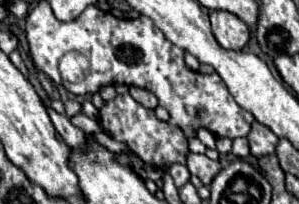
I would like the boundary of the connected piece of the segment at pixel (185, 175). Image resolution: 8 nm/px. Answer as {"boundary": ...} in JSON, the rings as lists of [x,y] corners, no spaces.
{"boundary":[[[173,165],[169,169],[169,173],[171,173],[177,187],[183,187],[185,183],[189,183],[189,169],[185,165]]]}

